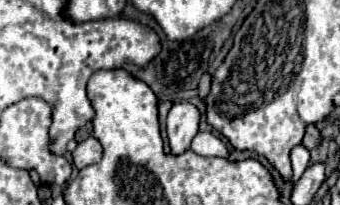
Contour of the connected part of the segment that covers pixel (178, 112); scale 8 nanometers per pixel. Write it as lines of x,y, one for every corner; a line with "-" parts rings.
181,101
171,107
167,115
167,137
171,141
169,143
171,153
179,155
185,149
189,149
191,139
199,131
199,121
201,121
201,113
193,103

